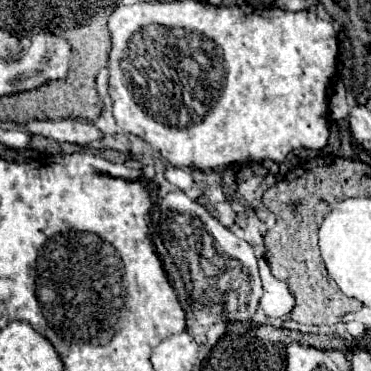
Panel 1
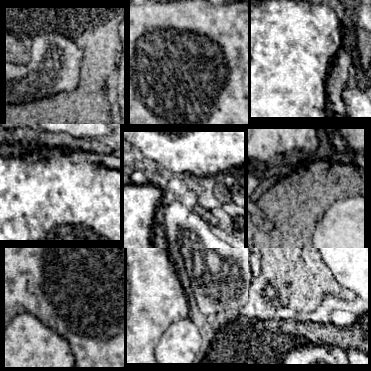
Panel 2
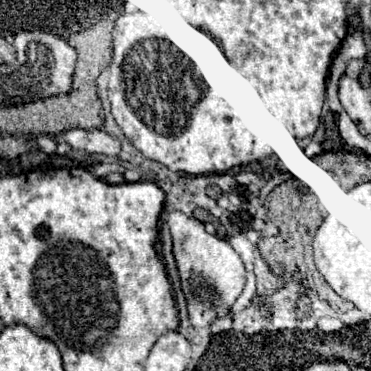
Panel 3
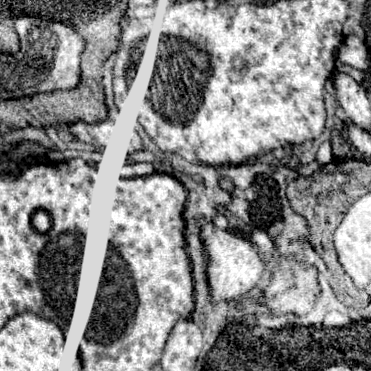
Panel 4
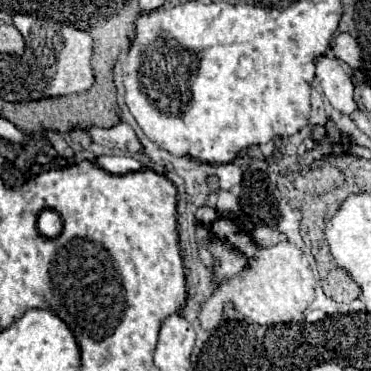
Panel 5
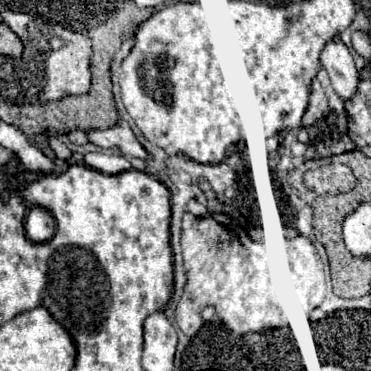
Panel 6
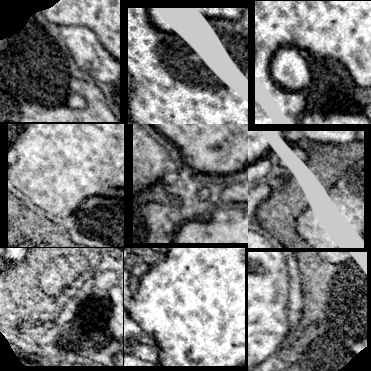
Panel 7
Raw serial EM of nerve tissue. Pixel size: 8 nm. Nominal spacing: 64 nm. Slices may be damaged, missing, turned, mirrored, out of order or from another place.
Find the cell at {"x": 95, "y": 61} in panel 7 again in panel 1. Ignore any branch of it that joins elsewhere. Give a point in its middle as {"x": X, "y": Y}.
{"x": 172, "y": 360}

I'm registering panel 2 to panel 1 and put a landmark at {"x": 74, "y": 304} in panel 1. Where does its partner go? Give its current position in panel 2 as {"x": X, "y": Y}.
{"x": 79, "y": 299}

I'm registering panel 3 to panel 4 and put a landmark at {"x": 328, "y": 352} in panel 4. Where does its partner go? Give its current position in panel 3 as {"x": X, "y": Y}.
{"x": 312, "y": 353}

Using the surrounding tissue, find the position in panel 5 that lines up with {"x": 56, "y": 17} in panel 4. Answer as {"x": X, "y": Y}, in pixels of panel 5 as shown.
{"x": 60, "y": 18}

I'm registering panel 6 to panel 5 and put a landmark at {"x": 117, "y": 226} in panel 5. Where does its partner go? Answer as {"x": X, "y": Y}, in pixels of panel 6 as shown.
{"x": 108, "y": 228}

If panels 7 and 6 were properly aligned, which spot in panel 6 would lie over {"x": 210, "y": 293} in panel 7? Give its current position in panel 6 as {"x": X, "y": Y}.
{"x": 206, "y": 80}

